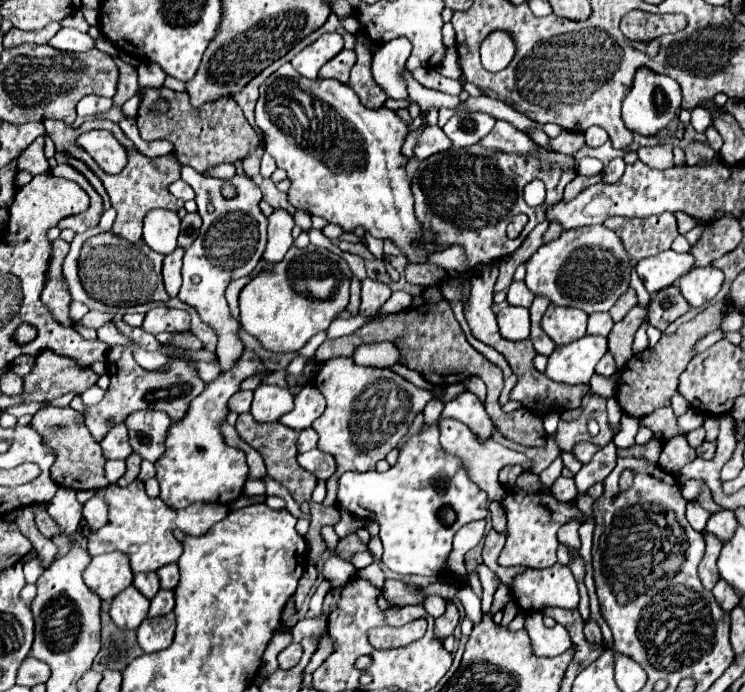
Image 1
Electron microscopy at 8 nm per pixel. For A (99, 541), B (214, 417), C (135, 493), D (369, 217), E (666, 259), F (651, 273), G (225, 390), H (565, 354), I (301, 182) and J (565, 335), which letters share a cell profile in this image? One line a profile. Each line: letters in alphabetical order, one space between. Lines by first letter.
A C
B G
D I
E F
H
J

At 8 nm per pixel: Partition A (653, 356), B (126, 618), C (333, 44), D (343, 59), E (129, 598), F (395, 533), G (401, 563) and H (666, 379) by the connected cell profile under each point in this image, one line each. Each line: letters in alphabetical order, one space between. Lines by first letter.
A H
B E
C
D
F G

